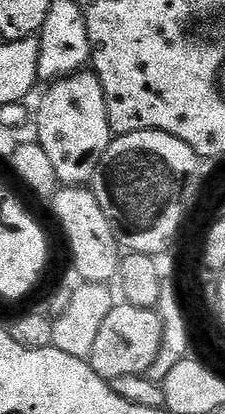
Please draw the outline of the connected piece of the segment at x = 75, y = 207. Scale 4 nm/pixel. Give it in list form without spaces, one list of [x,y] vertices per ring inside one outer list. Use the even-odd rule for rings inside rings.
[[[58,186],[51,197],[53,215],[69,242],[69,251],[73,254],[73,267],[87,283],[108,284],[116,280],[117,268],[121,266],[122,256],[117,255],[119,244],[111,225],[107,221],[95,193],[88,186]]]

